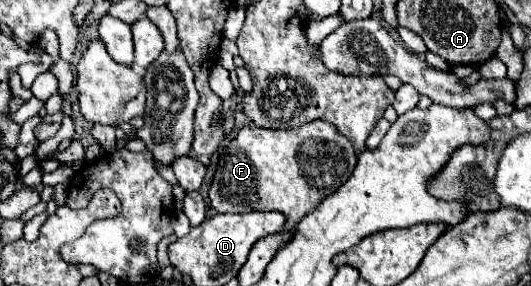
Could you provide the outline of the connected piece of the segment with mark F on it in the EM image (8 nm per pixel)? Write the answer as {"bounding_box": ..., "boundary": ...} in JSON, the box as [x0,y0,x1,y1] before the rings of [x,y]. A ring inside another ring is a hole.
{"bounding_box":[209,121,355,231],"boundary":[[[311,121],[295,129],[243,127],[219,155],[209,201],[217,213],[279,211],[287,219],[283,231],[289,231],[343,185],[343,175],[349,179],[355,163],[353,145],[325,121]]]}

